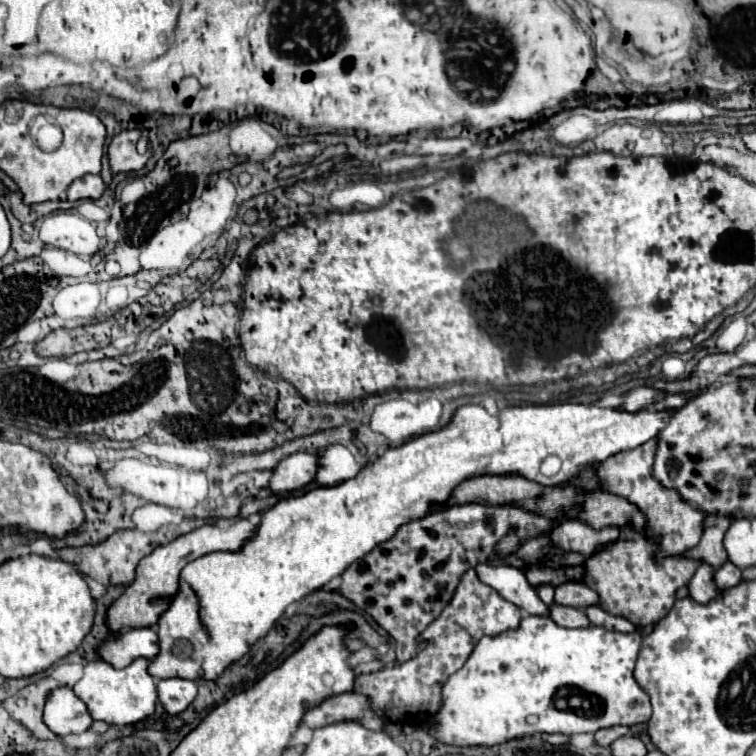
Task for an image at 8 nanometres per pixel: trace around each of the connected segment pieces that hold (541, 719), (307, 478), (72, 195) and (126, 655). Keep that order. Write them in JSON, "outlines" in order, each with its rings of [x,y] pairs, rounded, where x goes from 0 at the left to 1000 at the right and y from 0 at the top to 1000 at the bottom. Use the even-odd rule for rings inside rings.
{"outlines":[[[[696,813],[685,832],[669,835],[659,843],[638,843],[606,890],[595,893],[585,911],[585,938],[571,948],[577,962],[566,970],[577,978],[606,985],[659,985],[672,978],[696,975],[706,970],[743,970],[762,972],[791,967],[812,959],[854,956],[862,946],[860,919],[839,898],[839,877],[847,858],[847,837],[817,837],[799,829],[749,832],[735,827],[728,816]]],[[[392,599],[368,612],[360,626],[357,647],[362,652],[381,652],[407,642],[415,634],[421,610],[415,599]]],[[[111,231],[90,247],[90,266],[103,263],[130,263],[138,255],[140,245],[135,242],[132,231]]],[[[185,829],[161,840],[146,840],[132,856],[132,872],[146,874],[153,885],[161,885],[183,869],[204,872],[209,861],[209,840],[196,829]]]]}

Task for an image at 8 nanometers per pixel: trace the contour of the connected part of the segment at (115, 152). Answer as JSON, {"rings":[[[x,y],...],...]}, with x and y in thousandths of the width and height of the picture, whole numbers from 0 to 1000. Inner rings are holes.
{"rings":[[[183,171],[175,173],[161,173],[156,176],[146,192],[143,192],[143,213],[148,229],[161,229],[161,226],[183,226],[190,221],[190,216],[198,210],[201,200],[196,197],[190,205],[180,200],[180,189],[185,187],[188,176]]]}

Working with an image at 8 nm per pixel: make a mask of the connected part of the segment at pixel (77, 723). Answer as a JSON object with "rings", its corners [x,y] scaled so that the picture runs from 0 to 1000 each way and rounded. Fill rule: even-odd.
{"rings":[[[77,909],[63,919],[58,954],[79,975],[87,975],[93,970],[108,970],[124,956],[116,935],[90,909]]]}

